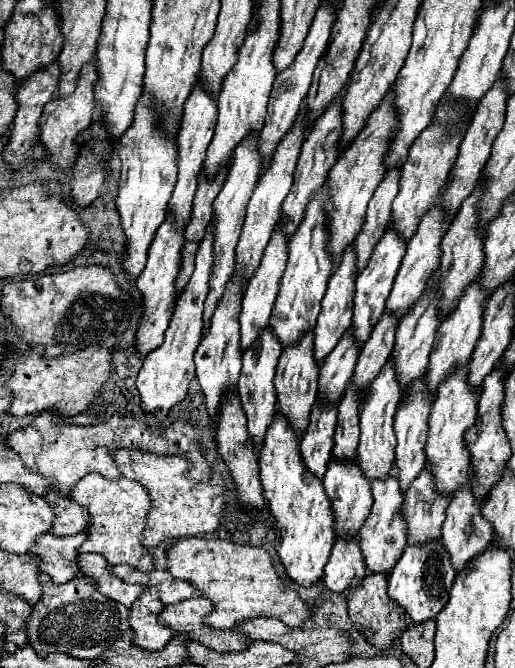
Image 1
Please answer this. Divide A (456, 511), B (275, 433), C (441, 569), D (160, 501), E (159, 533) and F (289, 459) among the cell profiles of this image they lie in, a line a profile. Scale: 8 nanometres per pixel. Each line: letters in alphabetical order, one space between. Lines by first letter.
A
B F
C
D E

